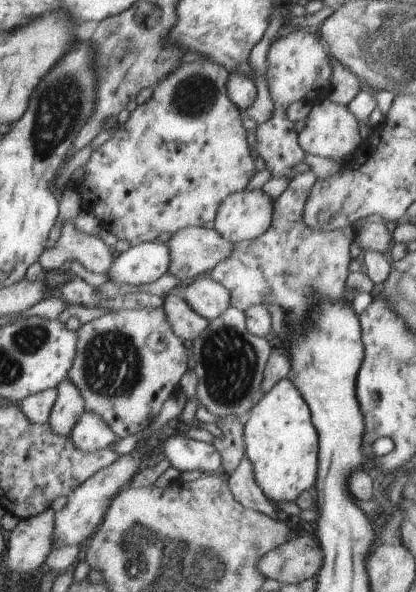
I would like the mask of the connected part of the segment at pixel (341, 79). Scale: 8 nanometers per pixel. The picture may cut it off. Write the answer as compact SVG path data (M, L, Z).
M330 57L330 66L332 66L332 93L328 96L328 100L340 106L347 106L358 92L363 88L361 81L356 74L346 68L344 64L339 64L338 60Z

